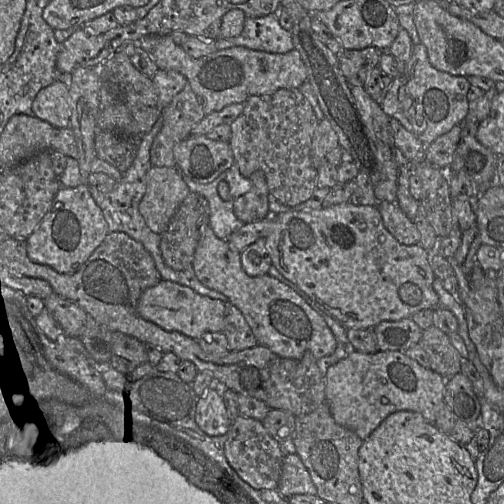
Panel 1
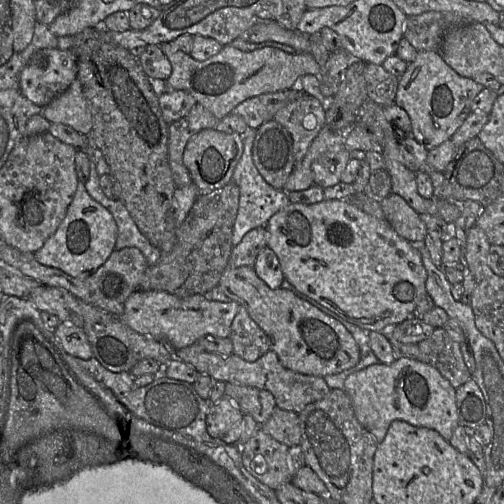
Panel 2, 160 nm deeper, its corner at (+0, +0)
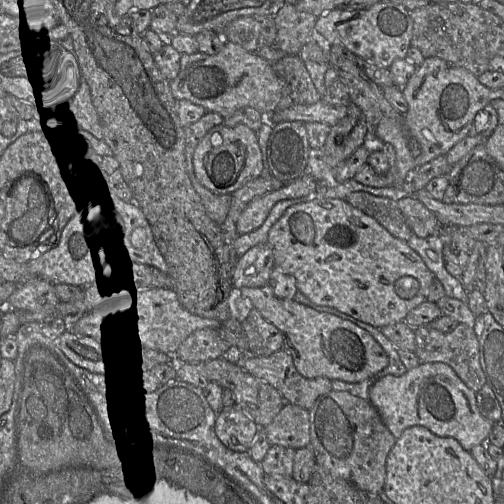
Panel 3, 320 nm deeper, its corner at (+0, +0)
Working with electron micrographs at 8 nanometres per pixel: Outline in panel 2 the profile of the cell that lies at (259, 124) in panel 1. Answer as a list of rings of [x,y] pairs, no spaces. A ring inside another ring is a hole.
[[[303,92],[296,100],[281,108],[273,120],[290,132],[297,164],[325,126],[326,112],[317,98]]]

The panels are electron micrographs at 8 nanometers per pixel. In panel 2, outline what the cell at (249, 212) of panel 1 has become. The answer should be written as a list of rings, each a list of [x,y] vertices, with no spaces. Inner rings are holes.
[[[275,120],[263,123],[256,132],[253,162],[262,177],[281,190],[296,166],[292,136]]]

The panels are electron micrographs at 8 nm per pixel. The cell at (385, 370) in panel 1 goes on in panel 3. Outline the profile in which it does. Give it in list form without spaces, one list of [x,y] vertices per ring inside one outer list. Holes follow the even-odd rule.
[[[421,363],[407,370],[402,376],[386,375],[378,378],[369,389],[369,402],[375,407],[396,439],[400,438],[403,431],[409,427],[424,426],[436,436],[454,438],[468,452],[475,446],[485,446],[490,443],[487,439],[494,423],[480,413],[476,402],[476,392],[469,389],[447,364]]]

